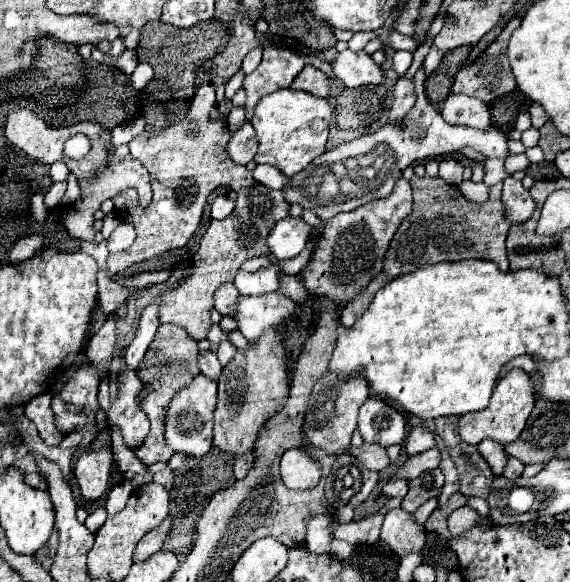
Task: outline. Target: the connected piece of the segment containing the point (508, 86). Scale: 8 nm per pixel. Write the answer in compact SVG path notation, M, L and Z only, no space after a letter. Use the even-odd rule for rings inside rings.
M515 16L507 22L507 26L501 30L501 34L497 36L495 42L491 42L487 46L485 52L479 54L479 58L473 62L473 64L465 64L457 70L457 76L453 80L453 92L455 94L467 94L467 96L473 96L473 98L479 98L483 102L491 102L503 94L509 94L513 92L515 88L515 78L511 74L511 68L509 68L509 60L507 60L507 42L509 42L509 36L511 32L519 26L521 18Z

